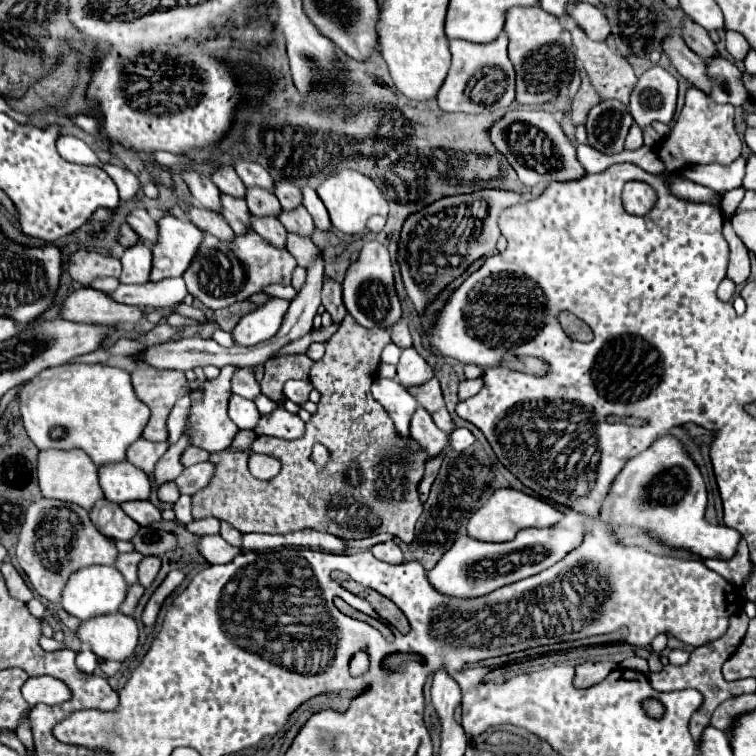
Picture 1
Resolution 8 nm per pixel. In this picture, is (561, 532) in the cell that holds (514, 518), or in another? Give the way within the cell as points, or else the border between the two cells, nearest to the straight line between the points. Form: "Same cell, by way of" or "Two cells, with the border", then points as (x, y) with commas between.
Two cells, with the border (501, 543), (510, 542), (512, 539), (515, 539), (515, 536), (521, 530), (526, 530), (527, 528), (548, 528), (555, 525), (564, 518), (564, 512)

